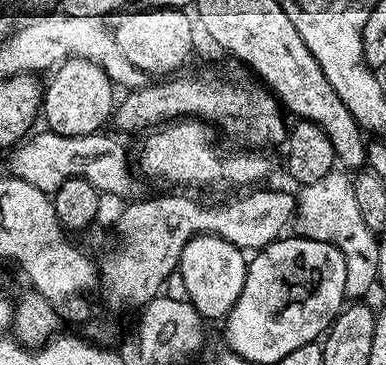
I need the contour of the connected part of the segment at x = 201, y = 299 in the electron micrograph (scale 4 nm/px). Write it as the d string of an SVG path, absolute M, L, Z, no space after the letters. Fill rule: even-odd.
M194 236L184 246L184 254L180 254L177 275L182 276L182 288L185 299L190 302L203 321L221 321L236 306L236 298L240 298L240 290L244 290L244 278L248 263L243 249L232 246L232 242L224 242L219 236Z

